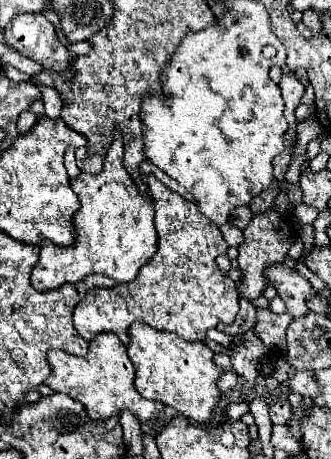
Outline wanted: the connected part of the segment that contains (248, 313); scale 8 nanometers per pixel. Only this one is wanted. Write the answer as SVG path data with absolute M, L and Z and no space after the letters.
M240 299L240 311L232 325L222 325L222 331L228 335L242 335L256 325L256 307L248 299Z

